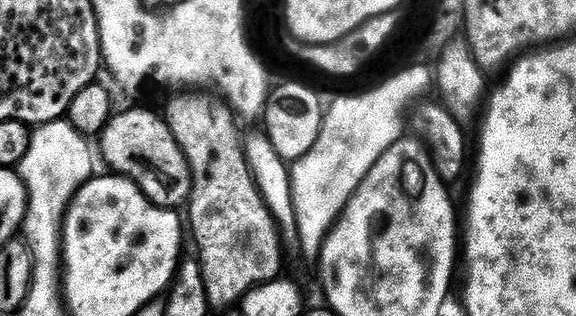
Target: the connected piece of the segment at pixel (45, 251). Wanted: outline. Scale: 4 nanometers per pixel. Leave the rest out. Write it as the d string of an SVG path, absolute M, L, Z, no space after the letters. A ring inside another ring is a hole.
M57 121L55 123L42 123L39 124L32 132L32 140L30 141L30 149L26 149L26 155L22 157L20 163L18 164L18 174L20 179L24 183L24 188L28 191L28 213L24 216L24 225L22 228L23 234L26 236L27 242L29 243L32 251L32 261L33 261L33 269L32 273L40 272L40 267L42 265L42 261L45 260L47 263L52 263L52 272L59 276L62 271L62 232L64 229L64 216L68 214L68 206L72 204L72 199L76 195L76 190L78 188L88 182L89 179L93 178L94 171L92 171L92 151L94 155L94 147L92 147L87 138L81 134L79 128L75 126L75 124L69 121Z

